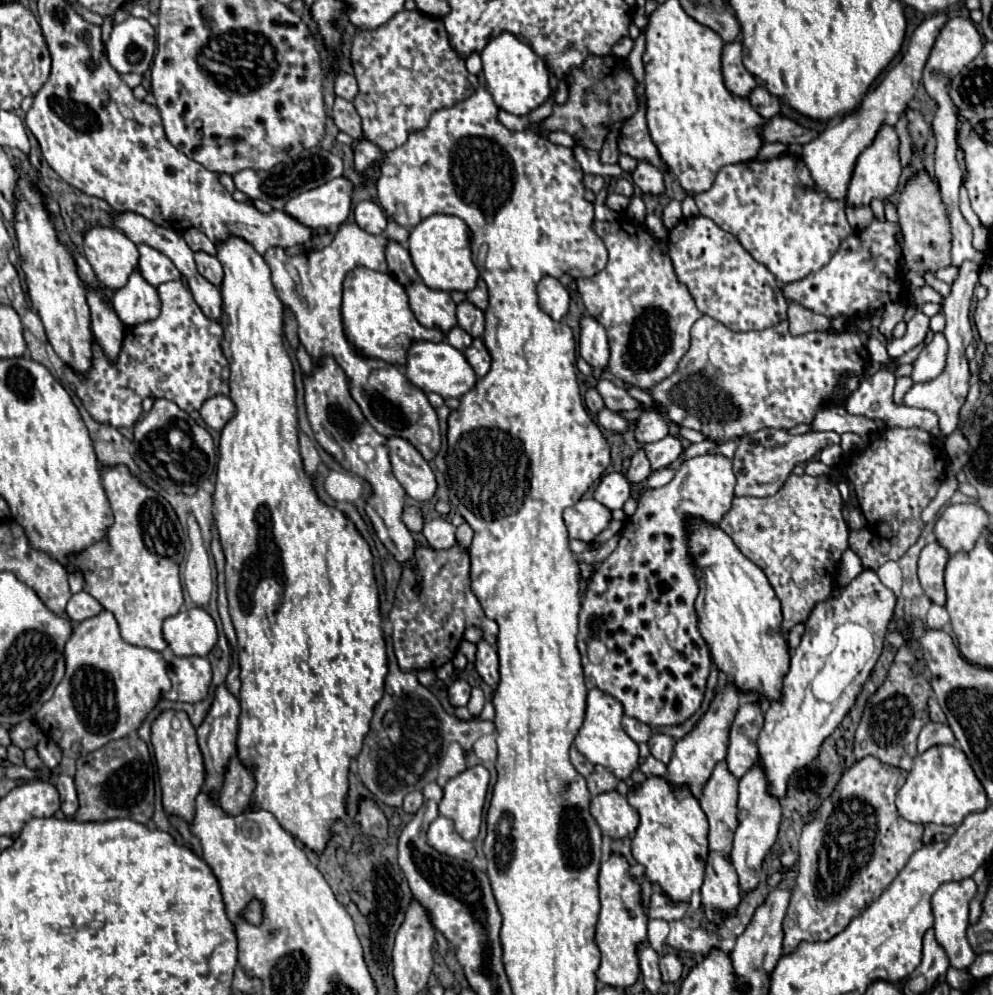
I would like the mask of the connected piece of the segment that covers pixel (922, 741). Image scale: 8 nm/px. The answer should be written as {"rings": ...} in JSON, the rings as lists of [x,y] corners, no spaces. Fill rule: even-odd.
{"rings":[[[928,723],[918,737],[918,753],[924,753],[926,749],[934,747],[934,745],[952,745],[956,739],[952,735],[952,729],[948,725],[942,723]]]}

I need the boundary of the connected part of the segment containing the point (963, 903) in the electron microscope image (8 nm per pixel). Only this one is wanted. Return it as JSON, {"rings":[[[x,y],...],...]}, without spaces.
{"rings":[[[968,877],[962,881],[948,881],[942,883],[940,889],[932,897],[932,911],[934,911],[934,931],[936,931],[936,941],[944,947],[950,965],[956,969],[968,969],[972,961],[976,959],[968,939],[966,939],[966,927],[968,927],[968,911],[970,911],[970,901],[976,895],[976,883]]]}

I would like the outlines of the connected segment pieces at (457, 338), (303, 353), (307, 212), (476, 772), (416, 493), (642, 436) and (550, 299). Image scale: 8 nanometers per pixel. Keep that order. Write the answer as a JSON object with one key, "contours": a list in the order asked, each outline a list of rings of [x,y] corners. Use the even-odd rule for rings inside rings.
{"contours":[[[[452,327],[446,339],[448,339],[448,343],[450,343],[452,347],[456,347],[456,349],[460,349],[460,351],[466,351],[466,349],[470,347],[470,343],[472,343],[472,337],[470,337],[466,331],[462,331],[460,327]]],[[[298,345],[296,357],[298,357],[298,363],[300,363],[302,371],[304,371],[304,373],[310,373],[310,371],[312,371],[312,357],[310,357],[308,351],[304,349],[304,345]]],[[[342,175],[290,199],[284,211],[312,229],[336,229],[350,213],[352,193],[352,181]]],[[[474,765],[448,779],[444,785],[440,813],[448,819],[454,819],[458,833],[468,841],[474,841],[480,831],[488,781],[490,775],[486,767]]],[[[400,437],[386,439],[386,447],[390,453],[394,477],[400,481],[406,495],[416,501],[432,499],[436,491],[436,477],[418,449]]],[[[644,409],[644,413],[638,419],[638,427],[636,427],[634,435],[636,435],[636,441],[640,445],[658,441],[658,439],[668,435],[668,423],[664,421],[664,417],[658,411]]],[[[544,277],[538,283],[538,301],[540,307],[554,319],[560,321],[568,313],[568,291],[556,277]]]]}

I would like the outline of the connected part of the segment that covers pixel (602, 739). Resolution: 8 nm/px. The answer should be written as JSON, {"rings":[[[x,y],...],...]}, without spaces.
{"rings":[[[592,687],[588,691],[588,703],[586,703],[586,717],[584,723],[574,739],[574,745],[580,753],[586,755],[592,763],[600,763],[614,769],[614,775],[620,779],[628,779],[632,771],[638,767],[638,745],[624,733],[620,721],[624,717],[622,703],[614,699],[612,695],[606,695],[604,691]]]}

